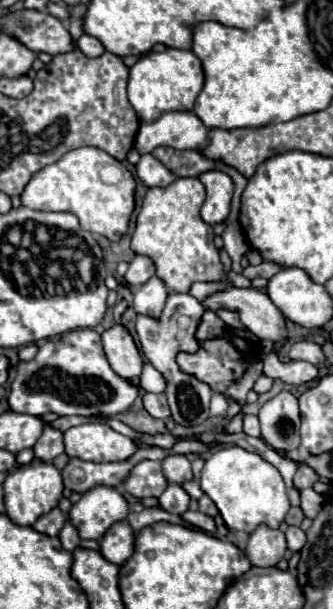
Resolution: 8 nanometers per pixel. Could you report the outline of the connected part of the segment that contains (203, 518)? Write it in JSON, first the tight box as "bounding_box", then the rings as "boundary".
{"bounding_box":[183,511,217,535],"boundary":[[[187,511],[187,513],[183,515],[183,519],[185,519],[185,521],[189,521],[191,525],[195,525],[195,527],[199,527],[199,529],[207,531],[207,533],[211,533],[211,535],[217,531],[215,521],[213,521],[209,515],[201,513],[201,511]]]}

